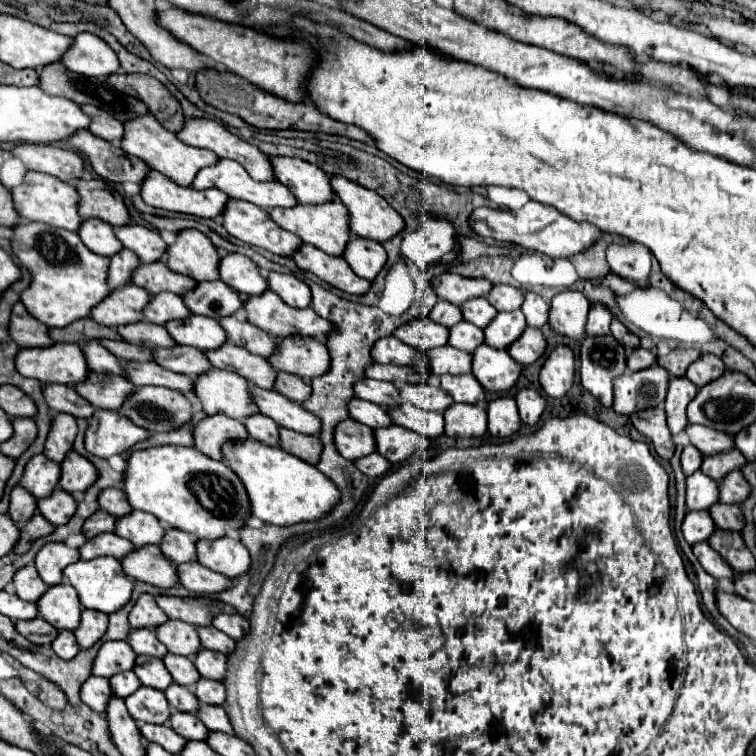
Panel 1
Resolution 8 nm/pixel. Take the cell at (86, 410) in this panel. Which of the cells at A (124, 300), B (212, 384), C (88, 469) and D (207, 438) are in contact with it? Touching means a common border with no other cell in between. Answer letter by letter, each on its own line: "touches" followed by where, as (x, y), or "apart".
A: apart
B: apart
C: apart
D: apart

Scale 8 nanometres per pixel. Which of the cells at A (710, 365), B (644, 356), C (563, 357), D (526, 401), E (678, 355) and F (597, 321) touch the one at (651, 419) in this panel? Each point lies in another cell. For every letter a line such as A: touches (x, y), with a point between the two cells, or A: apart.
A: apart
B: apart
C: apart
D: apart
E: apart
F: apart

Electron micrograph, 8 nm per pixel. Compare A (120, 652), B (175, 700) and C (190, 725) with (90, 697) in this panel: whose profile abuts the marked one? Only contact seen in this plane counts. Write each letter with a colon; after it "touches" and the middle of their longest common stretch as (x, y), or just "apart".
A: touches (100, 676)
B: apart
C: apart

